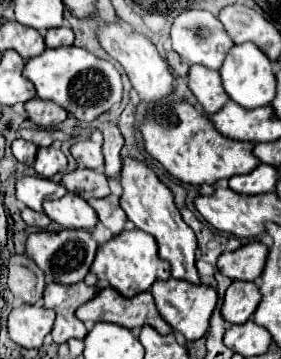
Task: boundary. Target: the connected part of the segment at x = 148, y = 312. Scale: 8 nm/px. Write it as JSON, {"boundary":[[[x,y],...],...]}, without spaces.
{"boundary":[[[104,288],[94,300],[82,304],[76,310],[76,316],[86,322],[114,322],[124,328],[142,328],[144,324],[158,330],[158,334],[170,334],[172,326],[162,320],[156,310],[154,298],[150,292],[140,292],[134,298],[124,298],[114,288]]]}

